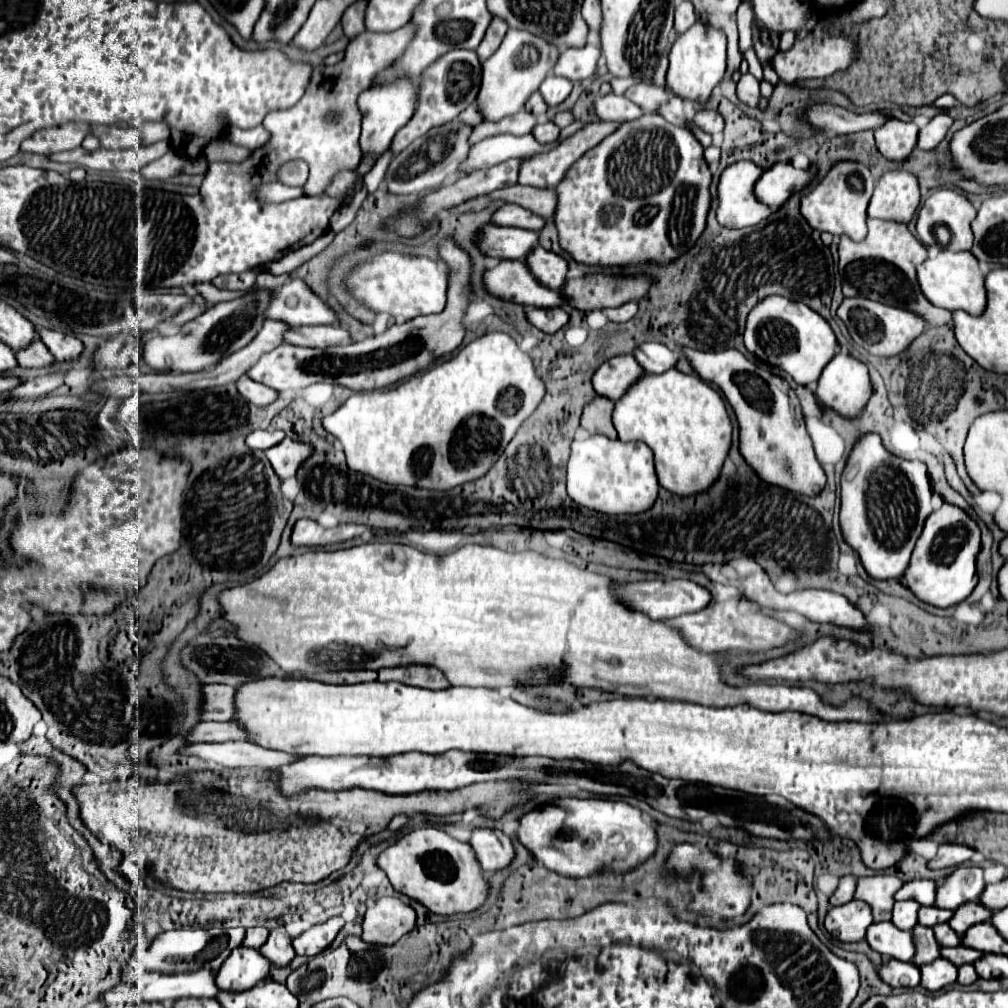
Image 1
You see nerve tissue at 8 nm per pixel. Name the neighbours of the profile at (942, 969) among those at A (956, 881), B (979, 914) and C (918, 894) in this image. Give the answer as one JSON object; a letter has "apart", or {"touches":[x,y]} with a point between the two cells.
{"A":"apart","B":"apart","C":"apart"}

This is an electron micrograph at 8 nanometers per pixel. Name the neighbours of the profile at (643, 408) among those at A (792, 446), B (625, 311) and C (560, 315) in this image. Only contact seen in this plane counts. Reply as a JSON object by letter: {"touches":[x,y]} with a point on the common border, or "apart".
{"A":{"touches":[711,384]},"B":"apart","C":"apart"}

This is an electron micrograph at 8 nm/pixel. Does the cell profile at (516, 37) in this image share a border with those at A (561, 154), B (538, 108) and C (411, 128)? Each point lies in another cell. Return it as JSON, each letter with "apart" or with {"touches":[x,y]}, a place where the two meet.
{"A":"apart","B":{"touches":[530,96]},"C":{"touches":[480,82]}}

